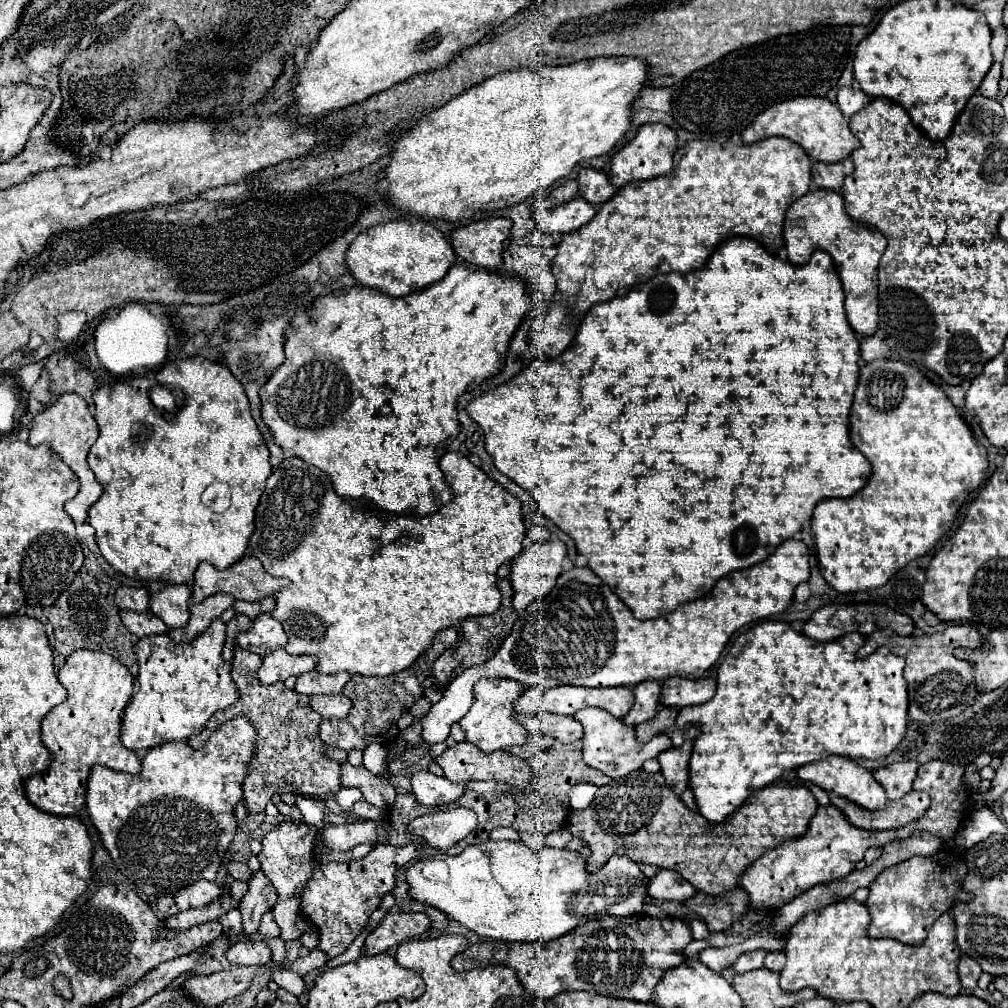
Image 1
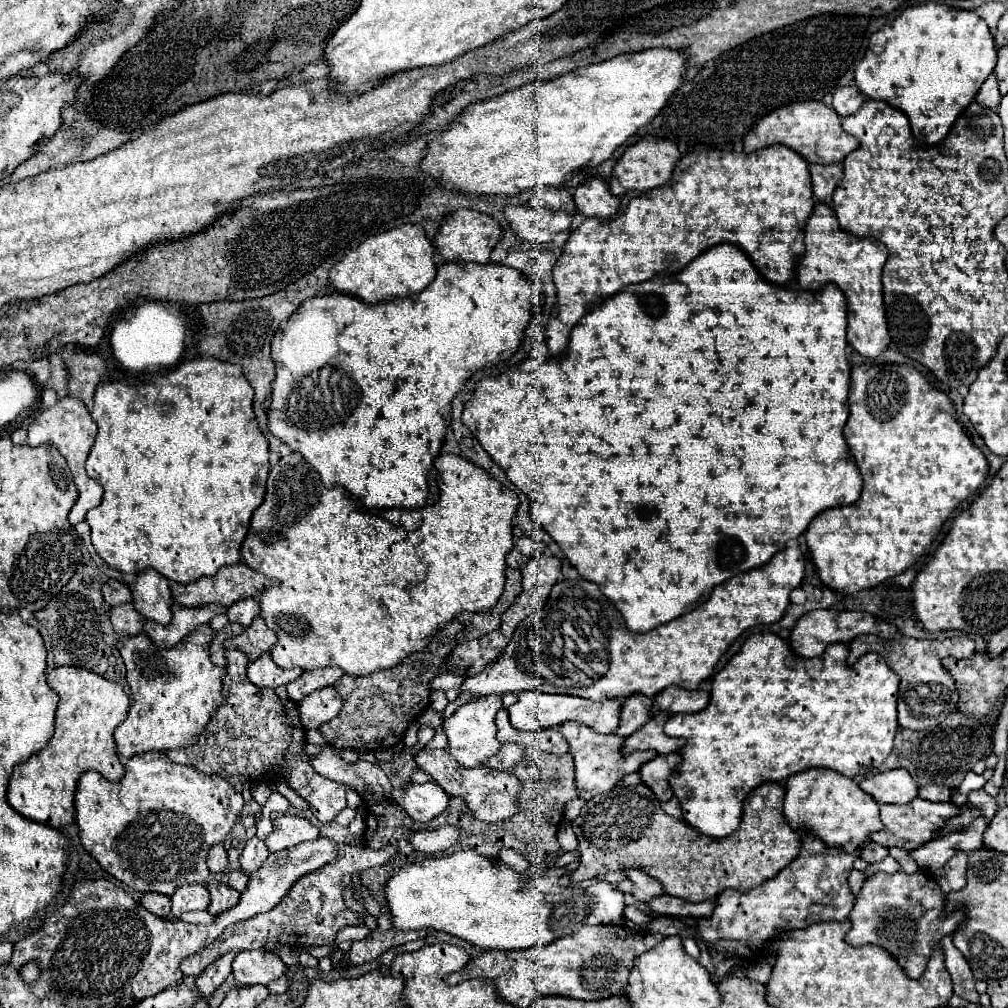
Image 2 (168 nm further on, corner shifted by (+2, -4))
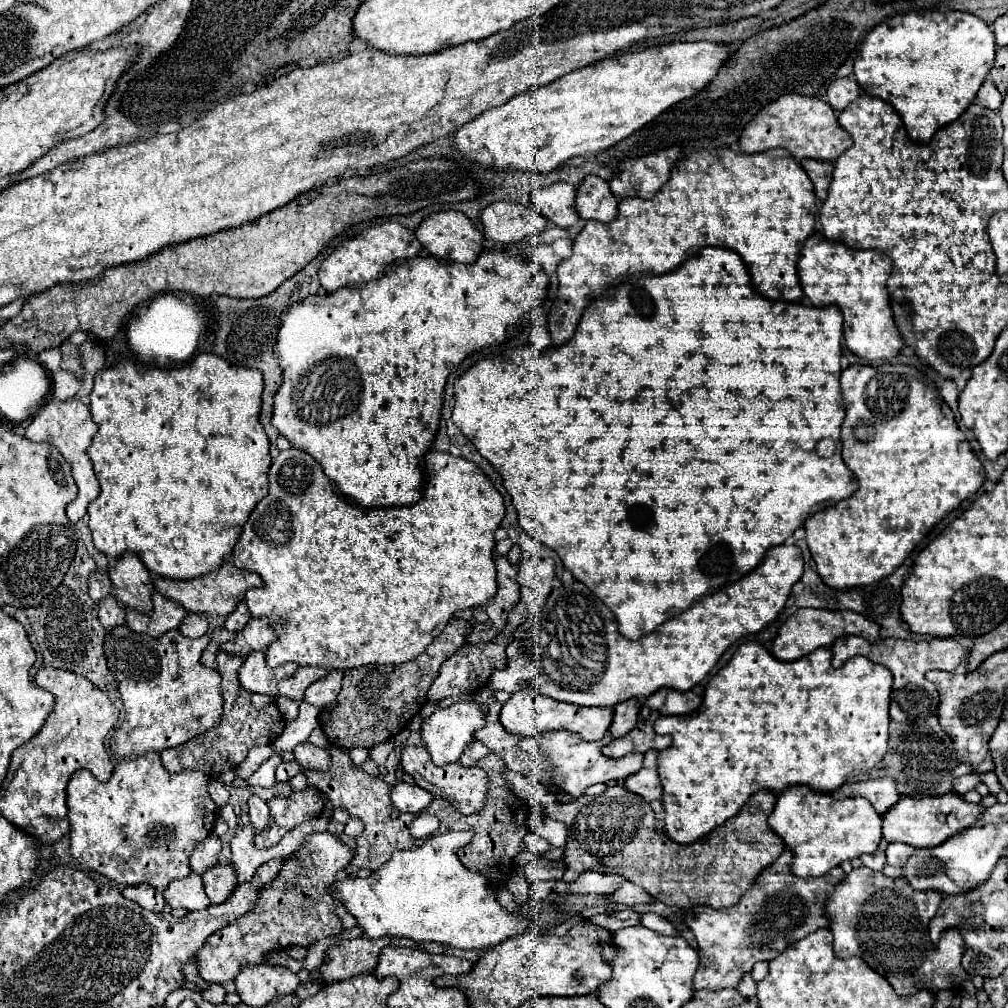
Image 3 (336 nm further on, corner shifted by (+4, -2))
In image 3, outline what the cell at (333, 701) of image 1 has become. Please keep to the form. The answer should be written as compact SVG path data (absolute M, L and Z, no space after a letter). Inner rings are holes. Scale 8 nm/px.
M335 669L329 671L327 677L315 681L313 685L307 687L305 691L305 701L317 707L325 707L329 703L333 703L341 691L341 679L343 679L343 671Z

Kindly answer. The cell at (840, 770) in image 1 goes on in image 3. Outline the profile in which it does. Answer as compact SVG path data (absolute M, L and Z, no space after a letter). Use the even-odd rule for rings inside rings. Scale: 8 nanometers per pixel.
M801 785L791 787L777 797L777 805L767 823L791 849L791 873L797 877L825 875L843 861L877 851L881 841L881 815L867 799L833 799L829 793L815 793Z

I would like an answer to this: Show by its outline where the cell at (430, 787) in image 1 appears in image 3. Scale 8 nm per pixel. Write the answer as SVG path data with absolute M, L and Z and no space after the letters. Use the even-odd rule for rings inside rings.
M397 783L391 789L391 799L401 813L421 813L435 799L431 793L423 791L419 785Z

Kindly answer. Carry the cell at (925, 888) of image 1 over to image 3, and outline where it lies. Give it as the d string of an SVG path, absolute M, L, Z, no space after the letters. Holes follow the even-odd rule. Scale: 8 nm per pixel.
M859 867L853 869L833 891L833 895L829 897L827 905L825 905L825 915L831 921L831 933L833 933L833 949L835 955L839 959L847 959L847 957L861 957L873 971L877 971L879 975L883 975L889 985L899 991L901 997L905 995L913 995L917 993L921 987L927 987L927 991L943 991L943 989L953 989L959 991L961 985L967 979L967 971L961 967L961 957L965 951L965 943L963 937L959 935L957 929L949 929L941 935L941 941L937 947L931 945L929 941L929 931L927 925L933 919L933 915L939 909L941 903L941 895L937 891L913 891L909 885L901 891L897 891L897 897L893 895L893 879L887 879L883 873L871 871L867 867Z

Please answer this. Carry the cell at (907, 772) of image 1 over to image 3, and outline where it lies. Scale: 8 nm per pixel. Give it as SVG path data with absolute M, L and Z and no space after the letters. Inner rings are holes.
M891 777L869 779L869 781L861 781L861 783L845 783L837 791L833 791L833 797L835 799L865 797L871 801L871 805L875 807L875 811L879 815L883 815L883 811L891 809L891 805L895 805L899 801L899 793L897 793L895 781Z

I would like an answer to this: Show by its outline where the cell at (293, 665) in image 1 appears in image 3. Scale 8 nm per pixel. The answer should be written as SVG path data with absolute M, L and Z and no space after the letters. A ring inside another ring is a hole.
M255 651L255 653L249 653L245 663L241 665L239 683L243 689L251 693L263 693L263 695L277 697L277 683L283 677L293 675L295 671L297 671L295 663L285 663L275 669L269 669L265 665L265 655L261 651Z

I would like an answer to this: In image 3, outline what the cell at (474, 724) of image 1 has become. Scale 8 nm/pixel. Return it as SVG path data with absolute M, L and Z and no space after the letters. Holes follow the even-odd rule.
M455 703L445 709L435 709L431 717L423 719L421 727L421 739L431 755L431 761L435 761L437 765L455 763L461 757L463 749L473 741L473 731L483 727L483 723L485 723L485 713L477 703Z

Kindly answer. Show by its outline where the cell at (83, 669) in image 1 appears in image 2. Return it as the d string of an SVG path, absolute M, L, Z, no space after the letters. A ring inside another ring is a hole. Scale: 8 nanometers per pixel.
M73 665L53 669L47 675L47 683L61 697L55 713L55 733L45 749L33 755L25 765L13 769L7 801L23 817L63 829L75 819L73 797L77 781L85 771L95 769L109 781L119 781L125 775L125 765L115 751L113 731L127 717L129 697L119 683Z

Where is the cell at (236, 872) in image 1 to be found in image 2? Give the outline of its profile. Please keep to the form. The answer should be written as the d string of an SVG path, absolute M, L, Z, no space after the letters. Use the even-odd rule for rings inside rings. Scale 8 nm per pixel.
M215 845L215 847L209 851L209 857L207 857L207 865L209 865L211 873L223 873L223 871L229 867L229 861L227 861L227 853L225 853L223 845Z

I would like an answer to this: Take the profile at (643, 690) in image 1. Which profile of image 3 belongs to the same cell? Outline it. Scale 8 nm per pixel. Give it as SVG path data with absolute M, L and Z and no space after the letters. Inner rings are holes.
M629 699L629 701L623 701L615 707L615 719L609 727L611 735L613 737L623 737L627 735L635 723L637 723L637 715L639 715L639 709L641 709L641 703L639 699Z

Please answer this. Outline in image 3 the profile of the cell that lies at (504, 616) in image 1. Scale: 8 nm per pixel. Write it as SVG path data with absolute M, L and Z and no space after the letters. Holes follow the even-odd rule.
M497 555L495 569L497 569L497 593L493 595L493 599L489 599L481 607L473 607L453 615L455 619L465 619L471 623L473 633L467 637L469 643L491 641L507 623L507 613L519 601L519 583L515 567L507 561L507 557Z

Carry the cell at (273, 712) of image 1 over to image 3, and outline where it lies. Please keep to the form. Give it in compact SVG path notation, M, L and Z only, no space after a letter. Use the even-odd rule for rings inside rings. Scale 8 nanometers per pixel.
M217 653L217 671L221 673L221 695L225 697L223 705L223 717L219 725L205 731L203 735L197 735L195 739L161 751L161 763L169 773L179 773L181 769L199 769L205 775L213 777L227 769L235 769L245 757L251 747L257 745L269 745L279 731L285 727L285 719L281 717L273 697L269 695L257 695L241 689L237 681L237 671L243 659L239 655L229 653Z

